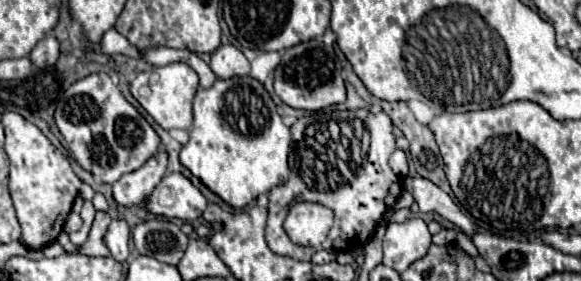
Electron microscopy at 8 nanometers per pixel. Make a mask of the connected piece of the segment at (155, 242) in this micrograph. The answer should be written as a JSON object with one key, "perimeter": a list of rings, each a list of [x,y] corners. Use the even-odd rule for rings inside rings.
{"perimeter":[[[165,219],[141,221],[133,229],[133,243],[141,255],[155,257],[163,263],[177,265],[187,249],[187,235],[173,223]]]}

